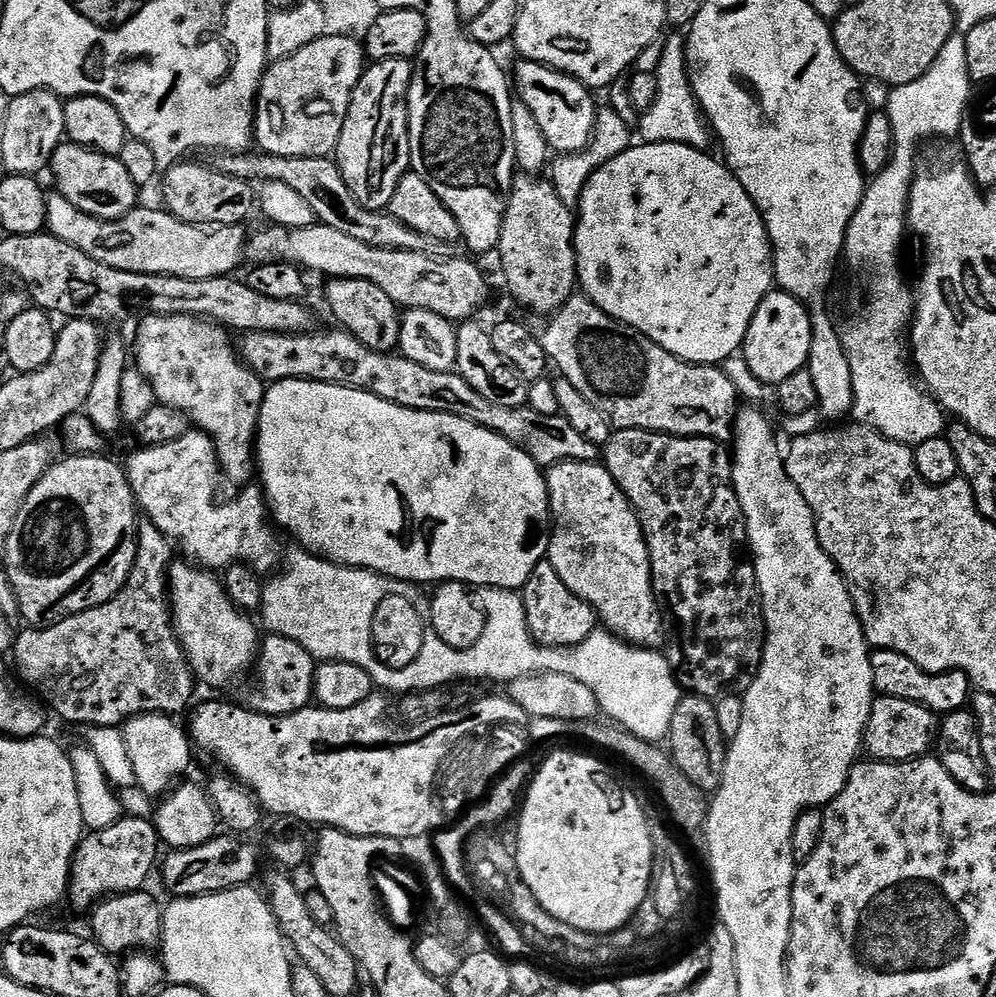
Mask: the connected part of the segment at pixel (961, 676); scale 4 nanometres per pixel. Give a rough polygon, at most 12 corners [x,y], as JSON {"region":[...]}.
{"region":[[872,652],[877,693],[931,712],[967,709],[965,672],[927,672],[906,654]]}

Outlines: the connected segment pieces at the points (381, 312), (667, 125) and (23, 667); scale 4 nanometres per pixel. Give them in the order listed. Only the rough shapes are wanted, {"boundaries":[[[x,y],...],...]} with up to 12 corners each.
{"boundaries":[[[332,278],[324,296],[362,346],[395,353],[400,305],[374,282]],[[685,37],[663,41],[646,144],[704,150],[714,133],[692,92]],[[144,518],[113,600],[15,637],[19,679],[72,724],[177,714],[173,541]]]}

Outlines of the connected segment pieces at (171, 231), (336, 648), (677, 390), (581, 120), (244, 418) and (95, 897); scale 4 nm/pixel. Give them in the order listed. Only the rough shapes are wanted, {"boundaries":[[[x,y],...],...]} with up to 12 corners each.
{"boundaries":[[[48,196],[47,231],[114,270],[201,280],[246,260],[215,230],[137,206],[99,220]],[[299,546],[263,585],[267,631],[373,685],[375,611],[389,581]],[[573,294],[539,333],[613,429],[733,439],[734,382]],[[521,59],[514,92],[553,153],[592,140],[598,104],[581,80]],[[145,315],[134,364],[157,401],[254,476],[265,381],[229,329]],[[125,815],[72,855],[76,908],[145,887],[160,836]]]}

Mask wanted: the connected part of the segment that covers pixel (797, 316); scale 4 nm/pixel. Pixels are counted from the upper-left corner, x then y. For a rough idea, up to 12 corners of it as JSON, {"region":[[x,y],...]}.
{"region":[[789,292],[762,298],[742,345],[765,386],[806,368],[808,309]]}

